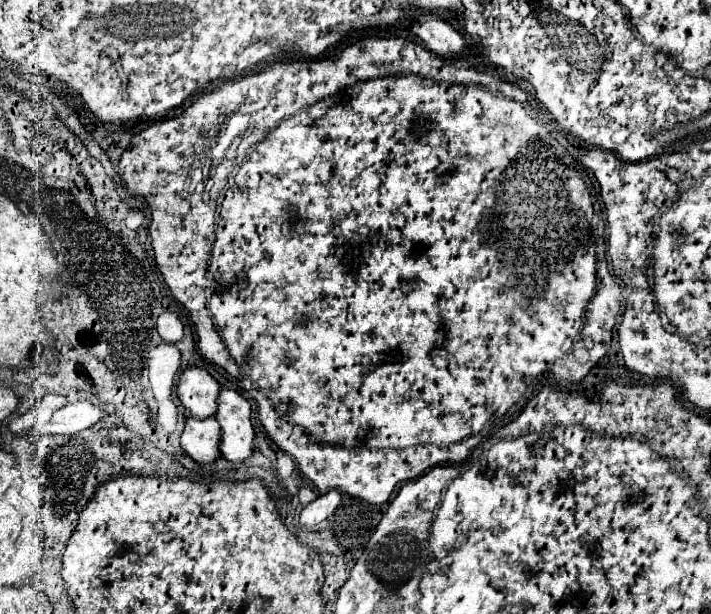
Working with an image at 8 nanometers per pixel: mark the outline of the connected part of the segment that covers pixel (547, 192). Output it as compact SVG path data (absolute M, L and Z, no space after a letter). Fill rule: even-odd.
M389 36L389 37L384 37L384 38L380 38L380 37L365 37L365 38L363 38L363 39L361 39L361 40L359 40L359 41L358 41L358 42L356 42L356 43L354 43L354 45L350 45L350 47L346 47L346 49L344 49L344 51L342 51L342 53L340 53L340 55L338 55L338 57L336 57L336 59L320 59L320 61L302 61L302 63L288 63L288 65L284 65L284 63L276 63L276 65L272 65L272 67L266 67L266 69L264 69L264 71L262 71L262 73L254 73L254 74L250 74L250 75L248 75L248 76L246 76L246 77L244 77L244 78L242 78L242 79L240 79L240 80L238 80L238 81L227 81L227 82L224 82L224 85L222 85L222 87L218 87L218 89L214 89L214 91L212 91L212 93L208 93L208 94L206 94L206 95L204 95L204 97L200 97L200 99L198 99L198 101L196 101L196 103L192 103L192 105L190 105L190 107L188 107L188 109L186 109L186 111L182 111L182 113L180 113L180 115L178 115L178 117L172 117L172 119L166 119L166 121L158 121L158 123L154 123L154 125L150 125L150 127L148 127L148 129L144 129L144 131L142 131L142 133L138 133L138 135L134 135L134 137L132 137L132 143L130 143L130 147L128 147L128 149L126 149L126 151L124 151L124 153L122 153L122 157L120 157L120 163L118 163L118 169L120 169L120 179L122 179L122 183L124 183L124 189L126 189L126 191L130 191L130 193L132 193L132 195L136 195L136 197L142 197L142 199L144 199L144 201L146 201L146 205L148 205L148 209L150 209L150 225L148 225L148 235L150 235L150 239L152 239L152 249L154 249L154 257L156 257L156 263L158 263L158 267L160 267L160 273L162 273L162 277L164 277L164 281L166 281L166 285L168 285L168 287L170 287L170 291L172 291L172 297L174 297L174 299L176 299L176 301L180 301L180 303L182 303L182 305L184 305L184 307L186 307L186 309L188 309L188 313L190 313L190 319L192 319L192 323L194 323L194 327L196 327L196 333L198 333L198 349L200 349L200 353L202 353L202 355L204 355L204 357L206 357L206 359L208 359L208 361L210 361L210 363L216 363L216 365L220 365L220 367L222 367L222 369L224 369L224 371L226 371L226 373L230 373L230 375L232 375L232 377L235 377L235 378L236 378L236 379L237 379L237 380L238 380L238 381L240 381L240 383L241 383L241 385L242 385L242 387L243 387L243 389L244 389L244 391L245 391L245 392L246 392L246 393L247 393L247 394L248 394L248 396L249 396L249 397L250 397L250 398L252 398L252 399L253 399L253 400L254 400L254 401L255 401L255 402L256 402L256 403L257 403L257 406L258 406L258 416L260 416L260 423L262 423L262 425L264 425L264 429L266 429L266 433L268 433L268 435L270 435L270 439L272 439L272 441L274 441L274 443L276 443L276 445L278 445L278 447L280 447L280 449L282 449L282 451L286 451L286 453L288 453L288 455L290 455L290 457L292 457L292 459L294 459L294 461L296 461L296 463L298 463L298 467L300 467L300 471L302 471L302 473L304 473L304 475L306 475L306 477L308 477L308 479L310 479L310 481L312 481L312 483L314 483L314 485L316 485L316 487L318 487L318 489L320 489L320 491L322 491L322 493L326 493L326 491L328 491L328 489L340 489L340 491L346 491L346 493L348 493L348 495L350 495L350 497L358 497L358 499L362 499L362 501L366 501L366 503L374 503L374 505L380 505L380 503L386 503L386 501L388 501L388 499L390 499L390 495L392 495L392 491L394 491L394 487L396 487L396 485L398 485L398 483L402 483L402 481L410 481L410 479L416 479L416 477L420 477L420 475L422 475L422 473L424 473L424 471L426 471L426 469L430 469L430 467L434 467L434 465L438 465L438 463L462 463L462 459L466 459L466 443L462 443L462 445L460 445L460 442L461 442L461 441L463 441L463 440L464 440L464 439L465 439L465 438L467 438L467 437L470 437L470 436L472 436L472 435L475 435L475 434L478 434L478 433L480 433L480 432L481 432L481 431L482 431L482 430L483 430L483 428L484 428L484 423L486 423L486 421L488 421L488 419L490 419L490 417L500 417L500 415L504 415L504 413L506 413L506 411L508 411L508 409L510 409L510 407L512 407L512 405L514 405L514 403L516 403L516 401L518 401L518 399L520 399L520 395L522 395L522 393L524 393L524 391L526 391L526 389L528 389L528 385L530 385L530 383L532 383L532 381L534 381L534 379L536 379L536 377L538 377L538 375L542 375L542 373L544 373L544 371L546 371L546 369L548 369L548 367L550 367L550 365L552 365L552 363L564 363L564 365L562 365L562 369L558 369L558 371L556 371L556 373L554 373L554 379L556 379L556 385L560 385L560 387L566 387L566 389L570 389L570 387L572 387L572 385L576 385L576 383L580 383L580 381L582 381L582 377L586 377L586 373L588 373L588 371L590 371L590 369L592 369L592 367L594 367L594 365L596 365L596 363L598 363L598 361L600 361L600 359L602 359L602 357L604 357L604 355L606 355L606 351L608 351L608 347L610 347L610 341L612 341L612 329L614 329L614 325L616 325L616 323L618 323L618 315L620 315L620 305L622 305L622 301L624 301L624 297L622 297L622 287L620 287L620 283L618 283L618 277L615 277L615 276L614 276L614 275L611 275L611 274L610 274L610 272L609 272L609 271L608 271L608 262L607 262L607 260L606 260L606 251L607 251L607 242L606 242L606 240L605 240L605 238L604 238L604 234L603 234L603 233L602 233L602 235L598 235L598 223L600 223L600 217L602 217L602 203L600 203L600 191L598 191L598 183L596 183L596 181L594 181L594 177L592 177L592 173L590 173L590 171L588 171L588 169L586 169L586 167L584 167L584 165L582 165L582 161L580 161L580 157L578 157L578 149L576 149L576 147L572 147L572 145L570 145L570 143L568 143L568 139L566 139L566 135L564 135L564 133L562 133L562 131L560 131L560 129L558 129L558 125L556 125L556 121L536 121L536 119L532 119L532 117L530 117L530 115L528 115L528 113L526 113L526 111L524 111L524 107L522 107L522 105L520 105L520 103L516 103L516 101L510 101L510 99L504 99L504 97L498 97L498 95L494 95L494 93L490 93L490 91L484 91L484 89L478 89L478 87L468 87L468 85L470 85L470 83L472 83L472 85L480 85L480 87L486 87L486 89L488 89L488 85L492 85L492 83L494 83L494 79L492 79L492 77L488 77L488 75L482 75L482 73L478 73L478 71L476 71L476 69L472 69L472 67L470 67L470 65L468 65L468 63L466 63L466 61L454 61L454 63L446 63L446 61L442 61L442 59L440 59L440 57L436 57L436 55L432 55L432 53L430 53L430 51L428 51L428 49L422 49L422 45L418 45L418 43L412 43L412 41L408 41L408 39L404 39L404 38L402 38L402 37L400 37L400 36ZM264 99L274 99L274 107L290 107L290 115L292 115L292 117L288 117L288 115L280 115L280 119L276 119L276 115L272 115L272 111L264 111L264 107L266 107L266 105L264 105ZM244 103L254 103L254 107L250 107L250 109L252 109L252 117L248 117L248 115L246 115L246 123L248 123L248 125L246 125L246 135L244 135L244 133L240 133L240 135L232 135L232 133L228 133L228 125L230 125L230 121L232 121L232 117L234 117L234 113L236 113L236 109L240 109L240 105L244 105ZM242 135L244 135L244 139L246 139L246 141L248 141L248 143L246 143L246 141L242 141L242 143L234 143L234 139L240 139L240 137L242 137ZM254 143L258 143L258 145L256 145L256 149L254 149L254 151L252 151L252 153L250 153L250 155L248 155L248 159L246 159L246 153L248 153L248 149L250 149L250 147L252 147L252 145L254 145ZM192 171L202 171L202 175L200 175L200 177L198 177L198 179L194 179L194 177L192 177ZM186 177L188 177L188 179L190 179L190 181L192 181L192 185L190 185L190 189L184 189L184 187L182 187L182 185L184 185L184 181L186 181Z

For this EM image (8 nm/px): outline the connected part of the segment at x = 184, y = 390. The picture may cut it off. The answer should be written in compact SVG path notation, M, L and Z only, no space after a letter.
M184 369L178 381L178 399L186 411L196 419L208 419L216 415L216 403L220 397L218 381L204 369Z

